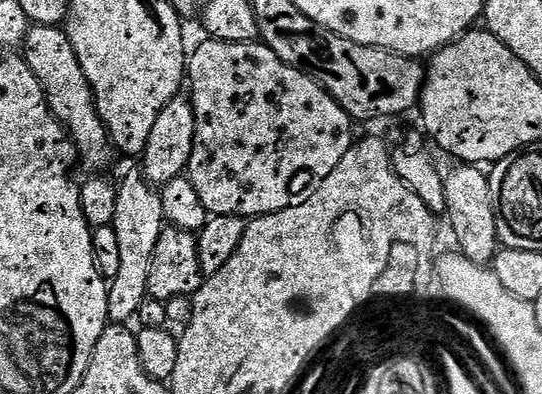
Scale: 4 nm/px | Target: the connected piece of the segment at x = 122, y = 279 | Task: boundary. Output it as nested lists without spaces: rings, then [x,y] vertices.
[[[144,170],[129,171],[122,177],[117,187],[115,217],[111,225],[115,229],[115,237],[119,237],[119,273],[109,283],[109,318],[114,324],[125,325],[130,322],[129,318],[133,319],[138,314],[149,295],[149,270],[155,257],[155,245],[159,245],[161,232],[167,226],[160,190],[145,178]]]

